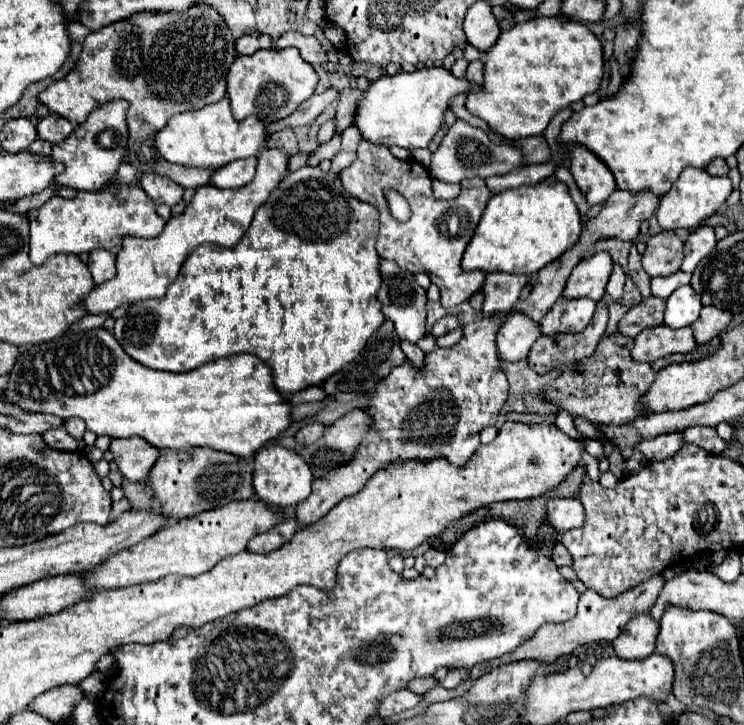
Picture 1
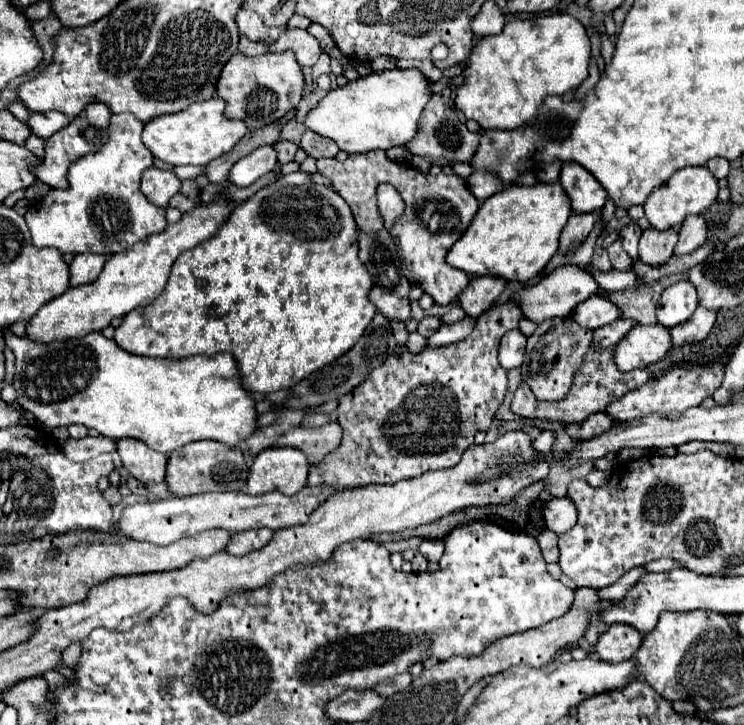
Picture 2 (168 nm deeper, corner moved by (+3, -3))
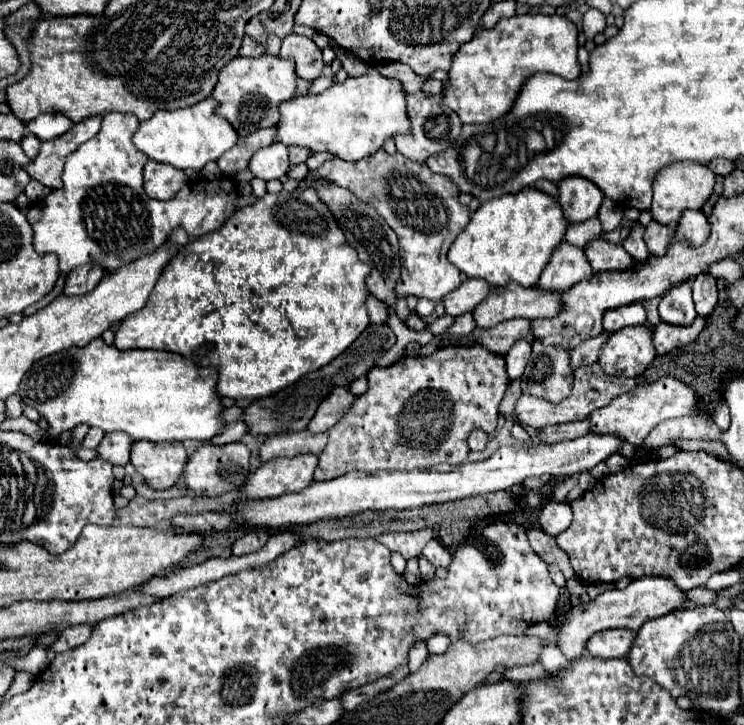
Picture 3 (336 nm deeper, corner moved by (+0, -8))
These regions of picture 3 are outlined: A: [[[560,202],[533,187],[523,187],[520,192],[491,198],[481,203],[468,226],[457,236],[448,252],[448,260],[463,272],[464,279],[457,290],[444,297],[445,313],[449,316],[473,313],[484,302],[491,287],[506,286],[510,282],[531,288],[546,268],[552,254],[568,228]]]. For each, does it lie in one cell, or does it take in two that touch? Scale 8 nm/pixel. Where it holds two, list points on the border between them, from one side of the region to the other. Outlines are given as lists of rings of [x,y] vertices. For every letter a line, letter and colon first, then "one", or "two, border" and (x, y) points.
A: two, border (464, 278), (482, 278), (490, 287)

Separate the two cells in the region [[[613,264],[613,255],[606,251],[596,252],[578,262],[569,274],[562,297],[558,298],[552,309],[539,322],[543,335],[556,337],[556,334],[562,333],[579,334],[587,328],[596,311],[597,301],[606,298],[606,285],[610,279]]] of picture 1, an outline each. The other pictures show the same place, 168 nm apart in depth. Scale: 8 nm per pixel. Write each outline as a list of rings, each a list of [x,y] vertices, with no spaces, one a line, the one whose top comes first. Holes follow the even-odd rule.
[[[599,251],[583,258],[572,269],[562,297],[574,299],[588,297],[594,301],[606,298],[606,285],[613,267],[613,255]]]
[[[588,297],[569,299],[558,298],[552,309],[539,322],[543,335],[556,337],[556,334],[579,334],[587,328],[596,311],[597,301]]]

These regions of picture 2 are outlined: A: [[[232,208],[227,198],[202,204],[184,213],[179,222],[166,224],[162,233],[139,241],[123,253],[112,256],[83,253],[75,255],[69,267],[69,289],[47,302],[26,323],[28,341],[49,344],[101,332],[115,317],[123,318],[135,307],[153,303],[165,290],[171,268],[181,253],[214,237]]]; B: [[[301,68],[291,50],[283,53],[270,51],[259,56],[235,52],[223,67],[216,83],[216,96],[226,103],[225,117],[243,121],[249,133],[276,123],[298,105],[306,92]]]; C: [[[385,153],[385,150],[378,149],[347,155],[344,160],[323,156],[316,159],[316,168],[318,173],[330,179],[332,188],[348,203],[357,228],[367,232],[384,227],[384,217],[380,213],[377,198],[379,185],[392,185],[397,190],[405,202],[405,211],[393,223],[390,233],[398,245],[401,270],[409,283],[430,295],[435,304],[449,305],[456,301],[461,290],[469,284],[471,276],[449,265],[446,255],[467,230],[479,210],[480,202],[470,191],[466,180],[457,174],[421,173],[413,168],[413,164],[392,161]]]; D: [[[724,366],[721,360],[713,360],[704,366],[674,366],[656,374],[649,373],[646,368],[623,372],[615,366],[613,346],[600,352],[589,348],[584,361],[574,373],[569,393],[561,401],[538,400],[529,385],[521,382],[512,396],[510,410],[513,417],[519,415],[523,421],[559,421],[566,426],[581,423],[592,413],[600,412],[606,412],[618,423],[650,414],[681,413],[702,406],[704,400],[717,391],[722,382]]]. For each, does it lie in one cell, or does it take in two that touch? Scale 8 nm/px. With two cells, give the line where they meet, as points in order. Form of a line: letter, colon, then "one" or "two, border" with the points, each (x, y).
A: two, border (108, 256), (102, 269), (91, 282), (79, 286), (70, 286)
B: one
C: one
D: two, border (651, 374), (642, 384), (629, 389), (620, 397), (612, 400), (603, 409), (604, 411)

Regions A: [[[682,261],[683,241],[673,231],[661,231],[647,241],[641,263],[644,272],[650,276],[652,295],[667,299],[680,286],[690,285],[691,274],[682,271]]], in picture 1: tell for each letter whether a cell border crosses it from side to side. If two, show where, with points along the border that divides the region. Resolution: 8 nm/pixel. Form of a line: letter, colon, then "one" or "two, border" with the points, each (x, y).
A: two, border (681, 269), (671, 275), (657, 276), (651, 279)

